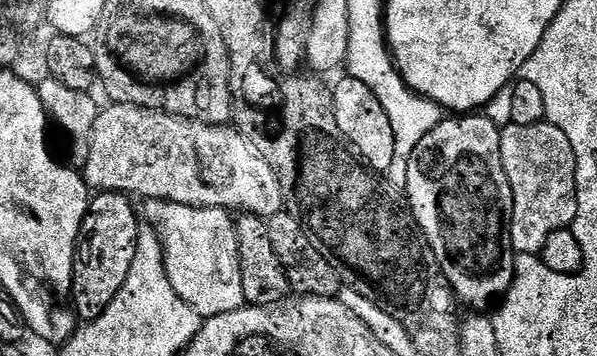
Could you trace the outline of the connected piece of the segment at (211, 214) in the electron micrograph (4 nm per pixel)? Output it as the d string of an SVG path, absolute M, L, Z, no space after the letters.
M166 202L160 207L159 234L165 250L167 277L175 293L202 317L231 313L246 306L234 216L229 216L232 214L223 207L185 207L182 203Z

